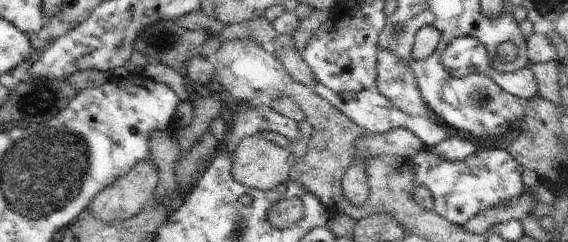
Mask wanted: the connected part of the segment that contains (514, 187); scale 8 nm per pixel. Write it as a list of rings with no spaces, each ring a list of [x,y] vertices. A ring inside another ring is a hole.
[[[481,146],[465,160],[449,162],[439,158],[431,149],[424,148],[409,158],[406,170],[415,172],[414,180],[429,189],[435,198],[434,210],[439,216],[456,225],[469,222],[475,214],[485,212],[493,206],[519,198],[526,188],[523,184],[522,167],[504,146],[487,148]]]

